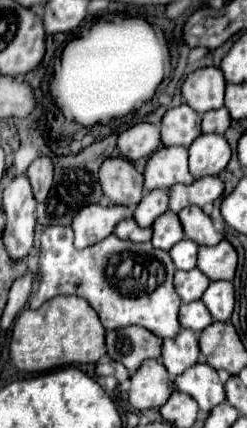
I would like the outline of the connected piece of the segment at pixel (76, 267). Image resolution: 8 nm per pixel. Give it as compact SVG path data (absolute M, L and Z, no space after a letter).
M49 226L41 234L37 282L29 298L29 308L35 310L59 294L75 294L89 302L105 330L137 324L159 334L159 338L175 338L181 328L177 320L181 298L173 288L173 272L175 266L169 254L153 248L151 242L137 244L111 234L91 248L77 250L69 226Z

